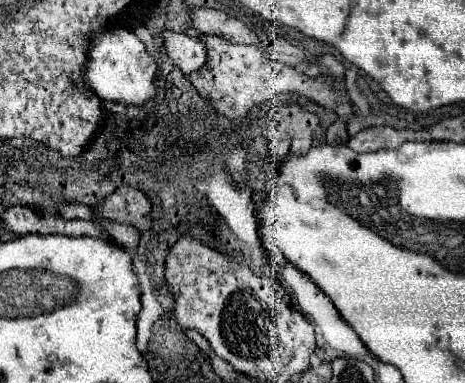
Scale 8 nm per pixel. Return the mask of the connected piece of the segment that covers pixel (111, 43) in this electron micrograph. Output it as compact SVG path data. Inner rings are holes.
M115 28L101 32L89 44L89 66L85 78L101 100L125 102L133 106L145 104L155 96L155 84L153 84L155 74L157 74L155 60L149 56L145 44L129 30Z

